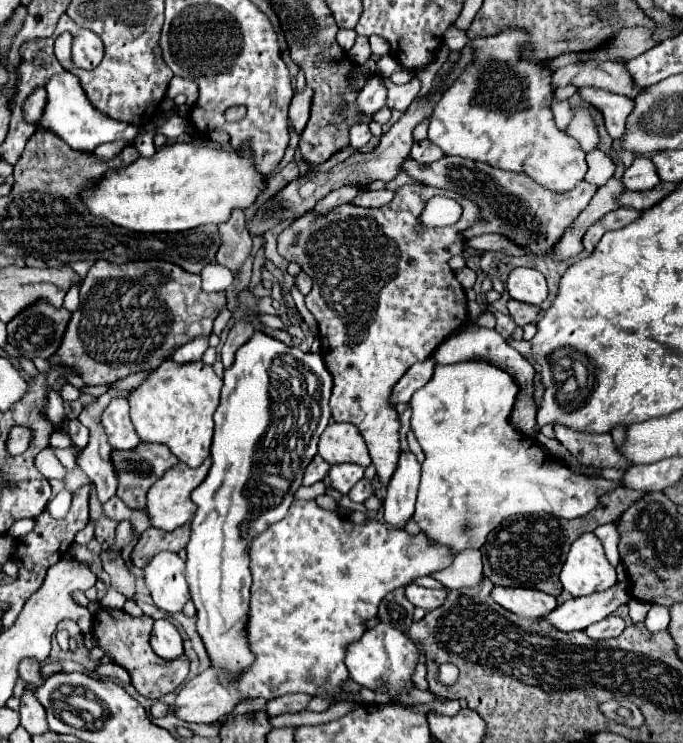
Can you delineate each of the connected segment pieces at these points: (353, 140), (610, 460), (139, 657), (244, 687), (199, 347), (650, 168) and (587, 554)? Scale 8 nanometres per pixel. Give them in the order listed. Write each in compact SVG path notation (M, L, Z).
M356 123L356 125L350 129L350 135L348 135L348 137L350 137L348 147L354 149L354 151L358 151L362 145L366 145L366 143L370 141L372 133L370 133L370 129L368 129L366 123Z
M554 423L556 439L584 465L592 467L630 467L624 459L620 459L618 451L614 449L614 441L610 433L586 433L574 431L560 423Z
M100 607L94 615L94 623L92 623L92 633L98 641L98 647L106 651L106 655L118 663L120 667L124 667L130 677L132 677L132 685L134 689L156 701L160 697L164 697L166 693L174 691L176 687L180 687L188 675L188 657L182 655L178 659L172 659L172 661L166 661L162 657L158 657L150 643L148 643L148 637L150 637L150 631L152 631L152 619L142 615L142 617L132 617L128 615L126 611L122 609L104 609Z
M294 501L286 517L268 527L250 545L250 571L254 581L246 637L254 653L254 663L244 669L238 679L230 675L228 669L210 665L182 687L174 703L174 713L188 723L214 723L232 713L244 699L262 697L268 701L282 693L308 693L310 697L328 699L330 705L350 703L350 699L340 697L340 693L344 693L342 683L350 679L344 665L346 647L364 635L366 621L376 617L378 603L390 591L448 567L452 559L454 553L450 547L430 541L422 531L410 535L404 529L388 527L376 519L358 525L334 511L318 507L316 501Z
M196 337L194 341L182 345L176 355L172 357L176 363L188 363L188 361L198 361L202 353L208 349L208 339L206 337Z
M636 157L634 163L624 171L622 185L628 191L646 191L660 183L658 173L654 171L654 165L646 157Z
M582 533L572 543L560 583L572 597L592 595L616 585L616 571L608 563L602 543L594 533Z

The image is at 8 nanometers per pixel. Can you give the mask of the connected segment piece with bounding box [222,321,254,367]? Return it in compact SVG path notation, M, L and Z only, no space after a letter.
M236 321L232 325L232 329L228 333L228 339L226 339L224 347L222 347L222 363L224 363L224 367L230 367L230 363L234 359L234 351L242 343L246 343L246 339L252 335L252 331L254 331L254 325L250 321Z

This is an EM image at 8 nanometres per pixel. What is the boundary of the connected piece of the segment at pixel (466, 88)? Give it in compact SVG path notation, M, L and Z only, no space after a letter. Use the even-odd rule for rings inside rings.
M506 29L496 37L474 41L474 61L464 69L458 81L446 89L440 103L434 107L430 117L428 139L438 145L444 155L460 155L466 159L490 163L508 171L524 171L534 181L544 185L554 193L566 193L578 181L584 179L586 161L584 151L574 143L570 135L564 135L556 129L554 117L550 111L552 91L550 91L550 73L542 71L542 67L534 61L526 61L520 55L520 49L528 43L526 35L518 29Z

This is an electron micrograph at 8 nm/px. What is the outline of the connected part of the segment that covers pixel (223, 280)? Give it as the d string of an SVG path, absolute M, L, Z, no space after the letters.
M218 263L206 265L200 275L202 275L202 287L204 287L206 291L224 291L224 289L228 289L228 287L232 285L232 281L234 281L232 273L230 273L226 267L218 265Z

